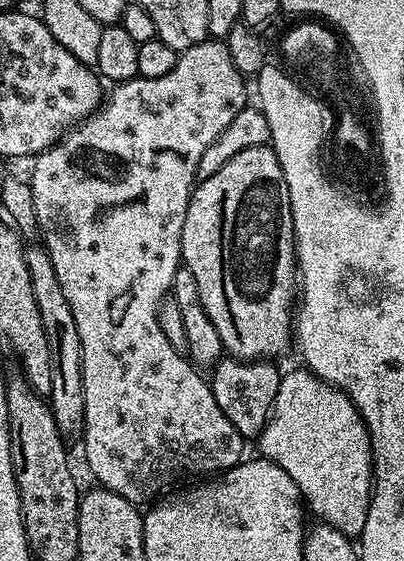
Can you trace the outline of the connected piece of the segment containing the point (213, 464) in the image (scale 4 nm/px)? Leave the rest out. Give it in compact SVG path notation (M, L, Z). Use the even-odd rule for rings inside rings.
M217 39L200 41L195 47L184 50L178 56L175 67L167 71L167 75L159 75L159 79L132 77L112 86L104 98L103 104L79 125L73 126L60 141L51 148L38 153L33 165L33 177L28 178L29 190L33 192L35 203L35 219L40 240L45 250L51 255L51 267L55 267L55 275L59 275L59 283L63 287L63 295L71 306L71 315L75 315L75 327L79 331L79 347L81 348L81 374L83 375L83 419L85 427L85 461L93 472L98 486L110 489L132 505L144 506L144 501L152 502L162 491L168 490L172 481L181 481L184 477L201 479L206 475L220 475L226 469L234 469L241 464L246 456L246 438L235 431L231 419L219 411L219 403L215 403L212 384L200 377L198 370L187 360L186 354L175 351L171 343L167 343L167 335L163 335L163 327L159 325L159 303L164 297L170 296L175 271L182 268L181 236L183 235L183 219L187 219L187 207L193 198L193 191L198 184L197 168L199 159L219 134L231 124L231 119L239 115L247 107L245 101L246 78L235 67L229 54L229 48Z

